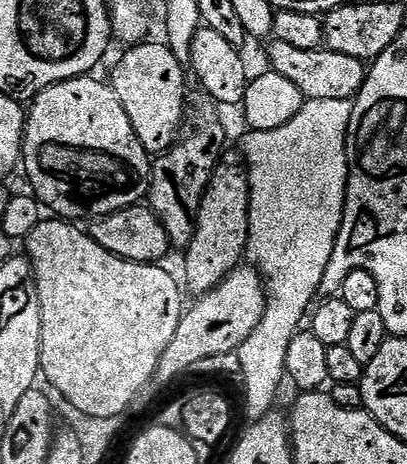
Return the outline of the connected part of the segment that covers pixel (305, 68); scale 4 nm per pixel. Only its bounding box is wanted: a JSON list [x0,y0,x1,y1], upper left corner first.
[268,39,366,100]

